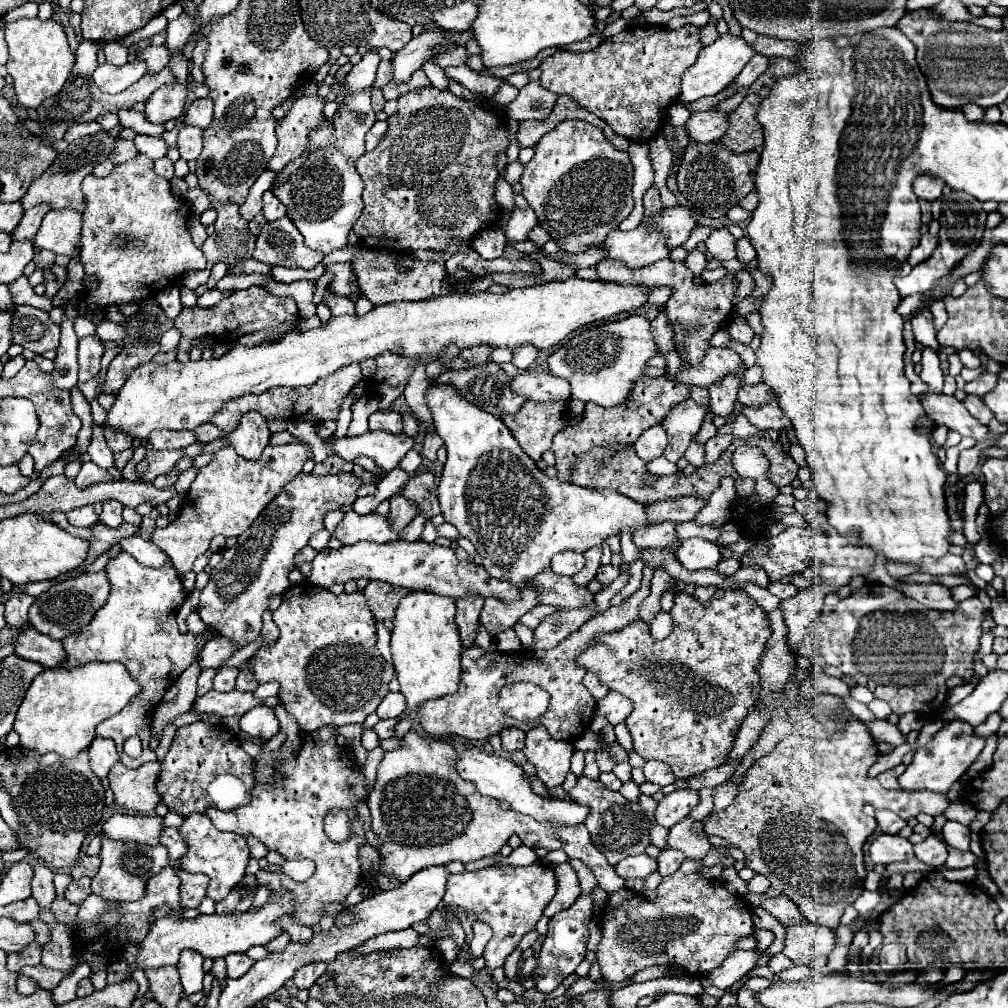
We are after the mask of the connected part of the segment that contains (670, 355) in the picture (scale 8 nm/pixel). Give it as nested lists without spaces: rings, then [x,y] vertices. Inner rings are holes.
[[[658,349],[658,355],[661,355],[666,359],[667,370],[670,374],[669,379],[673,380],[679,373],[682,365],[682,361],[679,358],[677,351],[662,352],[660,349]]]

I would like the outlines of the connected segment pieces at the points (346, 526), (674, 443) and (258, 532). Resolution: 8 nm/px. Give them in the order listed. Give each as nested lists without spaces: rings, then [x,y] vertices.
[[[345,512],[343,520],[337,524],[333,536],[343,544],[355,544],[359,540],[367,540],[367,542],[393,542],[399,538],[399,534],[391,532],[389,524],[387,524],[387,516],[379,516],[379,514],[367,514],[367,516],[359,516],[357,512]]]
[[[691,398],[675,404],[669,410],[669,414],[661,422],[661,426],[663,426],[663,430],[667,432],[667,438],[669,438],[669,444],[665,448],[667,460],[677,462],[683,456],[691,438],[699,432],[707,412],[709,412],[707,406],[695,404]]]
[[[297,474],[237,540],[237,546],[225,550],[223,560],[211,570],[207,586],[201,590],[201,620],[227,636],[237,648],[247,646],[259,636],[261,614],[269,608],[269,598],[289,588],[289,572],[295,568],[295,552],[307,546],[313,532],[323,526],[323,516],[357,500],[361,480],[349,474],[315,476]]]

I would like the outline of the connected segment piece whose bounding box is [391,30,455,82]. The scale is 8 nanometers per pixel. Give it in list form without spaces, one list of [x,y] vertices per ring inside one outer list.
[[[427,30],[421,36],[415,36],[403,50],[399,50],[393,64],[393,80],[405,82],[415,70],[419,70],[429,58],[433,58],[433,50],[437,46],[453,44],[453,32],[449,30]]]

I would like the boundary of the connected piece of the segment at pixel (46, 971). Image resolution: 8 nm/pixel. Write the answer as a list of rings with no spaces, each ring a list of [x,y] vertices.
[[[39,964],[39,966],[31,966],[31,968],[23,968],[21,974],[27,974],[31,980],[35,980],[35,984],[37,984],[39,988],[45,988],[45,990],[57,988],[57,984],[65,978],[63,972],[51,970],[51,968],[41,966],[41,964]]]

